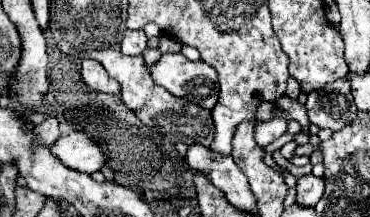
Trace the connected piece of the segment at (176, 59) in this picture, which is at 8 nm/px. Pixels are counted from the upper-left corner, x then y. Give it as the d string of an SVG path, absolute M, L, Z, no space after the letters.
M165 52L151 68L151 78L173 96L211 110L217 104L217 72L205 62L191 62L181 52Z

